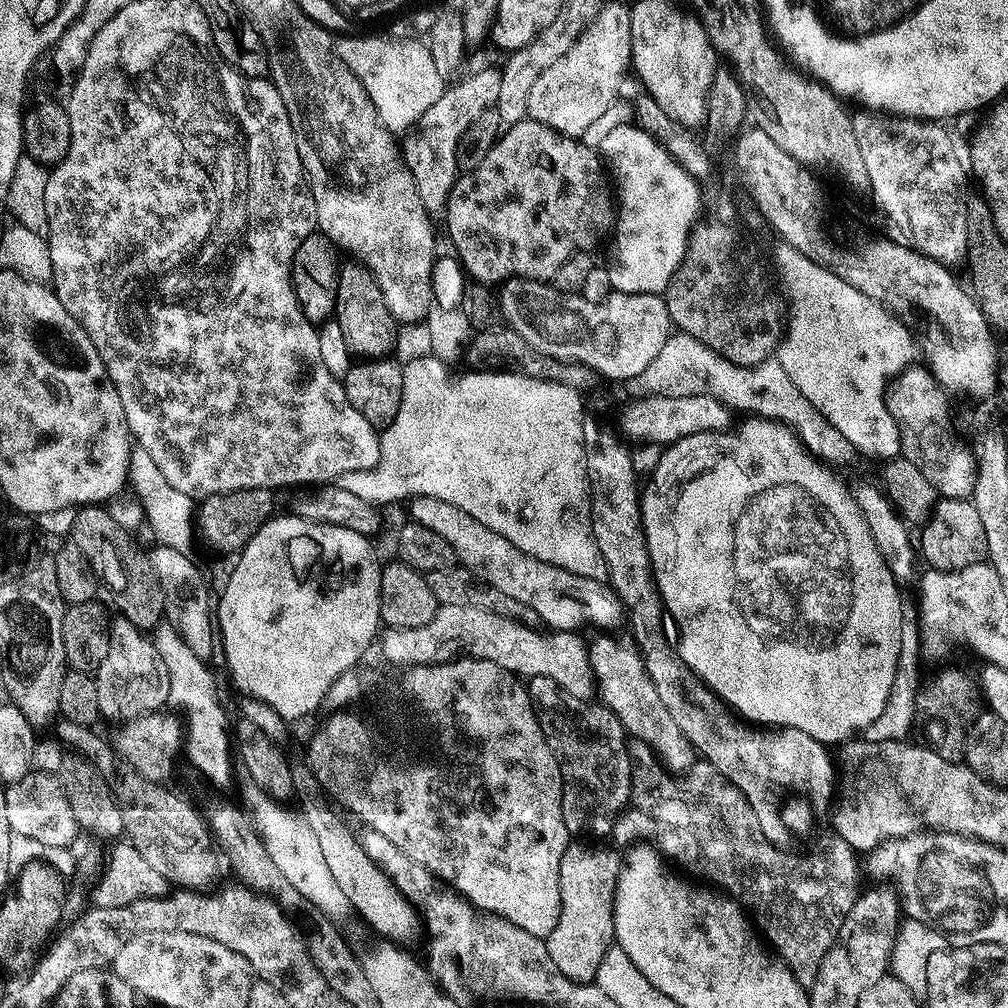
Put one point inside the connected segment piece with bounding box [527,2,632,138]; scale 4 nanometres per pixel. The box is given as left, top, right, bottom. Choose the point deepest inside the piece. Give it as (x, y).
(584, 81)

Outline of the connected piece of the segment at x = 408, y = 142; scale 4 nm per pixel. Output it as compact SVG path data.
M499 67L478 69L473 76L468 77L457 88L445 87L434 102L434 106L430 106L430 110L422 114L415 128L403 137L404 163L412 172L412 177L416 179L416 188L420 196L428 196L429 200L435 201L442 185L448 184L448 180L456 183L458 142L462 134L466 134L466 128L470 126L470 122L474 122L474 118L481 116L487 108L495 108L498 102L498 89L501 87L502 78Z

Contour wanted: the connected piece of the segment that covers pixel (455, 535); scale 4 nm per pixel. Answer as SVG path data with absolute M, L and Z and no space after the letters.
M417 496L411 501L411 504L411 519L415 523L434 530L434 534L442 534L442 538L446 538L446 542L450 542L450 546L456 551L457 561L463 567L470 569L481 581L489 580L495 591L530 606L530 610L534 610L534 614L538 614L541 622L545 625L548 623L549 629L580 630L583 624L593 624L596 628L612 628L623 618L624 614L626 615L624 604L616 596L615 590L609 587L605 581L591 580L590 578L582 578L578 574L570 574L558 566L547 564L545 560L539 560L522 550L518 550L518 546L511 544L502 534L490 530L482 522L475 520L466 510L462 510L445 500Z

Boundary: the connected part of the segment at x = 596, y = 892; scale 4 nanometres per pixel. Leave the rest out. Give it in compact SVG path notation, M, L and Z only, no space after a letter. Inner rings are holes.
M576 842L569 843L567 850L563 852L562 863L559 866L559 898L562 901L561 906L559 906L559 916L558 923L554 926L554 930L551 931L548 937L545 939L545 944L547 946L549 963L552 964L554 968L559 970L563 976L570 978L576 983L591 983L595 981L598 967L601 965L602 958L608 952L609 948L613 945L614 934L613 934L613 912L612 912L612 898L615 895L617 874L619 874L622 867L622 858L612 850L600 850L598 848L590 848L582 844L576 844Z

